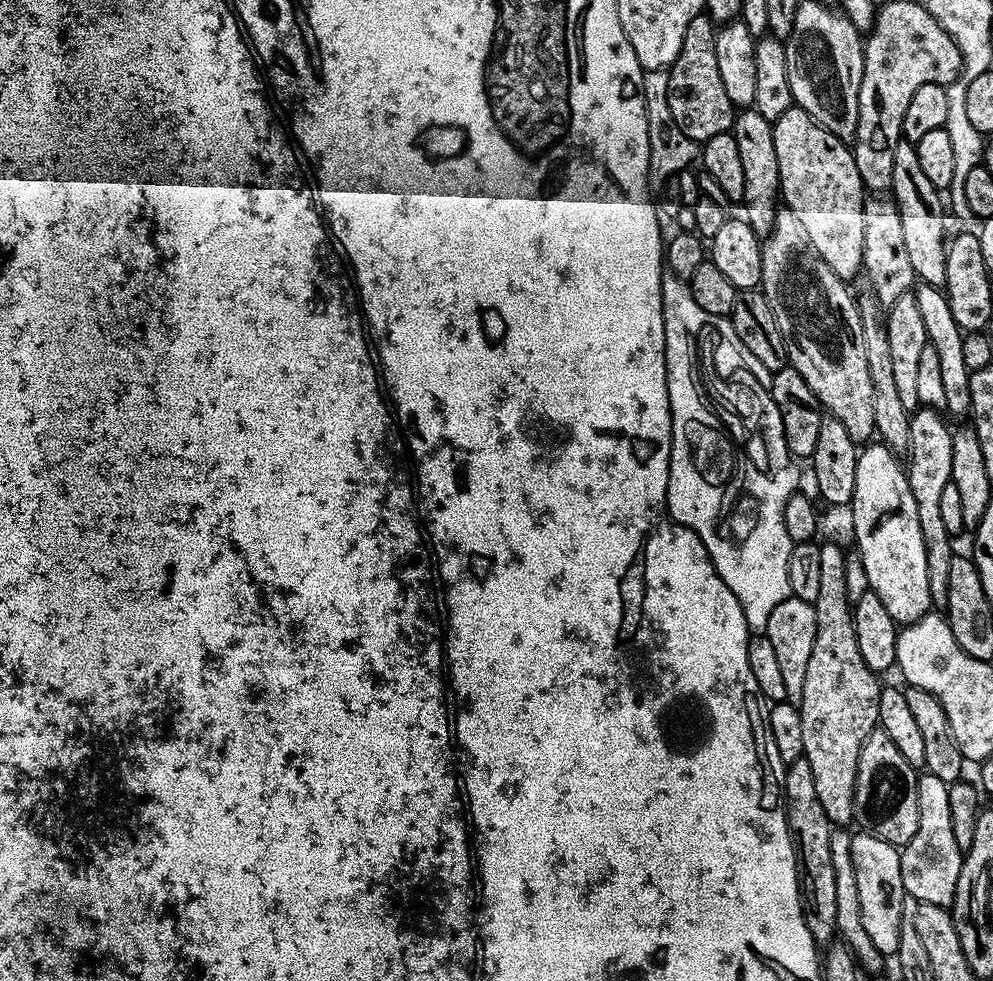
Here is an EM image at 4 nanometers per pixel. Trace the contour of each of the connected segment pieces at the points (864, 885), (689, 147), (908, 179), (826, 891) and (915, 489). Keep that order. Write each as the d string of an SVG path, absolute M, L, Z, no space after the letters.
M860 830L852 837L850 854L854 858L854 878L858 878L858 899L862 902L862 922L866 925L866 934L870 934L870 942L878 946L885 958L895 957L906 895L902 882L900 848Z
M649 68L645 71L642 82L642 94L646 106L646 130L648 131L648 186L653 193L665 191L664 183L671 181L678 172L691 169L701 155L702 148L697 141L682 134L682 126L674 122L670 110L670 82L668 74L662 68Z
M900 139L898 150L894 150L894 178L890 189L891 195L900 207L902 214L902 231L906 242L906 251L910 253L910 266L914 266L917 277L925 284L932 284L935 288L943 289L946 282L946 235L944 236L944 212L946 216L946 200L941 189L934 186L934 182L926 179L925 172L918 162L916 145L909 144L907 140Z
M799 759L789 763L782 772L782 804L786 809L788 829L792 835L792 845L796 847L796 873L800 883L800 904L804 907L806 930L810 930L812 941L818 946L827 946L837 939L836 919L838 905L834 902L834 862L830 859L830 838L834 826L826 818L826 810L822 810L822 801L818 799L818 790L814 786L814 770L810 770L810 762Z
M919 407L909 415L909 446L906 451L906 471L914 506L918 506L918 526L922 526L922 542L926 546L926 578L930 582L930 598L937 609L947 609L946 598L950 579L950 562L954 555L954 537L942 522L942 493L952 483L954 442L953 429L935 408Z

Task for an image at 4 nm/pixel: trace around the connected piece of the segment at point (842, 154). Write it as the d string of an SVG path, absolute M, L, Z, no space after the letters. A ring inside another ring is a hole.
M794 106L774 121L774 150L778 153L780 195L783 203L794 210L798 223L806 230L806 238L814 250L845 282L861 275L862 214L866 189L852 157L852 149L845 141L828 132L806 109Z

